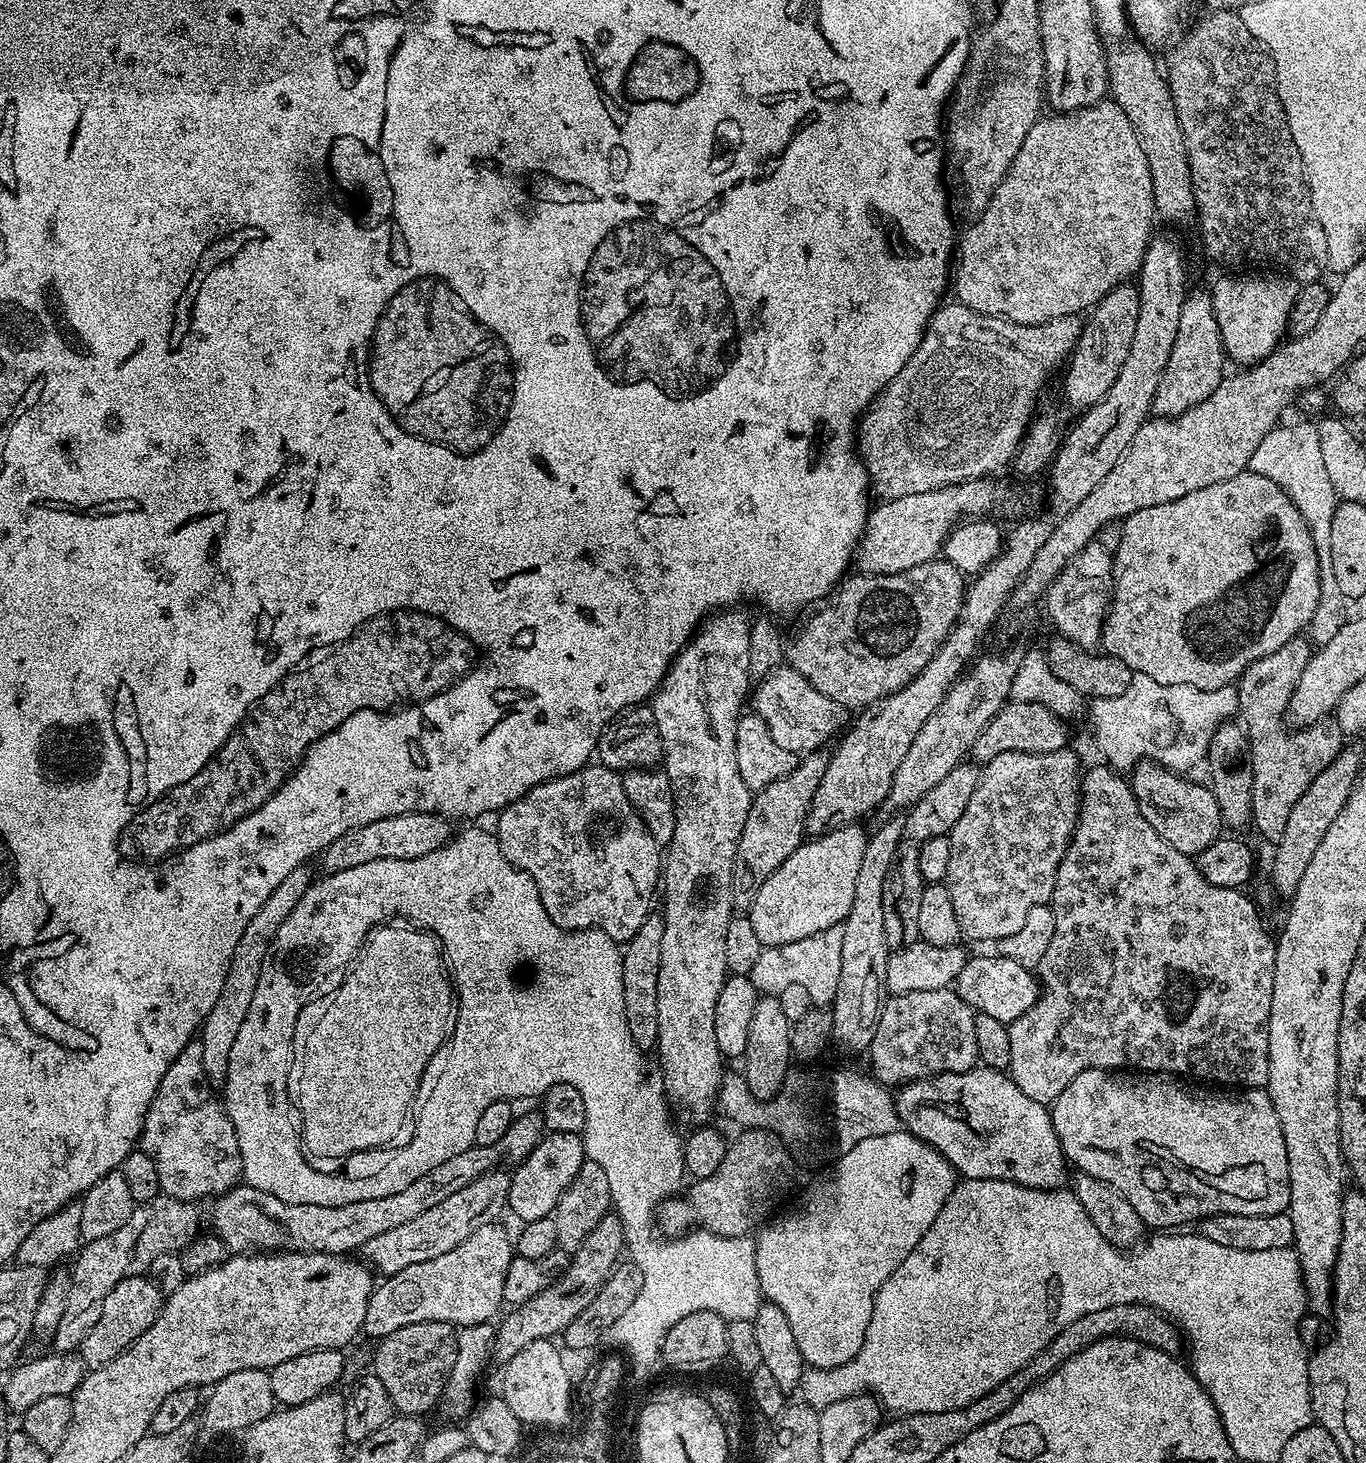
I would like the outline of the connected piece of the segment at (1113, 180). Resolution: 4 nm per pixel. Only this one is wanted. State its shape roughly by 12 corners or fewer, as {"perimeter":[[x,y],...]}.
{"perimeter":[[1111,99],[1036,121],[950,284],[1015,324],[1131,281],[1158,216]]}

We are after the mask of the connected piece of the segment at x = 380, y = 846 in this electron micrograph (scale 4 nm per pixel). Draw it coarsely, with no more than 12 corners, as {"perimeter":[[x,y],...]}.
{"perimeter":[[432,812],[346,830],[322,853],[331,874],[422,858],[454,835]]}

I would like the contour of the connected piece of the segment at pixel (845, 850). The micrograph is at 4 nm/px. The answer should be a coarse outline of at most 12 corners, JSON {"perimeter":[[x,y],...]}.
{"perimeter":[[869,833],[805,839],[762,882],[765,946],[843,925]]}

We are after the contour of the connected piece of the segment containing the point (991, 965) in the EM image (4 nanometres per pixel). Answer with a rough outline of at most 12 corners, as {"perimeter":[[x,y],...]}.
{"perimeter":[[973,955],[954,990],[1010,1025],[1040,997],[1033,969]]}

